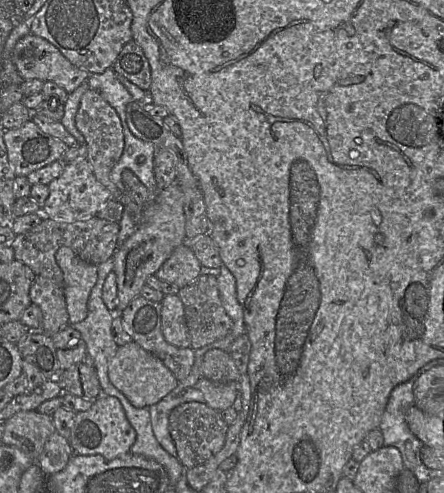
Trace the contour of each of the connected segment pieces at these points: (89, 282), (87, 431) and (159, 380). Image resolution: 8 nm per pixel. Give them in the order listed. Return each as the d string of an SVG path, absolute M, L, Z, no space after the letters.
M66 246L57 250L55 259L63 272L69 324L79 323L88 315L88 300L97 282L98 266L81 260Z
M113 396L98 397L89 410L77 412L68 442L74 454L101 455L107 460L131 452L136 431L128 421L120 401Z
M134 341L118 347L116 354L108 363L108 377L110 382L136 408L149 408L158 403L178 384L173 373L159 358Z

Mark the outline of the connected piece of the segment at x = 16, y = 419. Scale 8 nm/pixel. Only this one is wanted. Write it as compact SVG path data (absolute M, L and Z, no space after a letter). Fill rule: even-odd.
M36 410L18 412L4 424L2 443L18 447L36 462L47 438L56 431L52 415Z

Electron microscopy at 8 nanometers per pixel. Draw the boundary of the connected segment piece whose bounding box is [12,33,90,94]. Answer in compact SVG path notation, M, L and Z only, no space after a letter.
M32 33L22 37L12 52L12 62L24 80L39 79L51 81L63 88L68 94L87 82L90 73L75 67L53 44Z

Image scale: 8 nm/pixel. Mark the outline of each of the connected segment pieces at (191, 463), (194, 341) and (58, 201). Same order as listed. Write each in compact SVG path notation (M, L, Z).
M186 402L178 405L169 414L169 432L175 444L176 457L186 469L203 464L222 449L228 426L220 412L205 403Z
M199 275L188 285L179 288L177 294L184 307L185 321L190 335L191 348L197 350L212 344L232 331L232 320L224 310L218 292L217 277L213 275Z
M76 159L67 164L56 179L49 183L49 195L41 213L59 223L70 223L95 217L108 201L112 200L111 193L95 177L87 159Z

